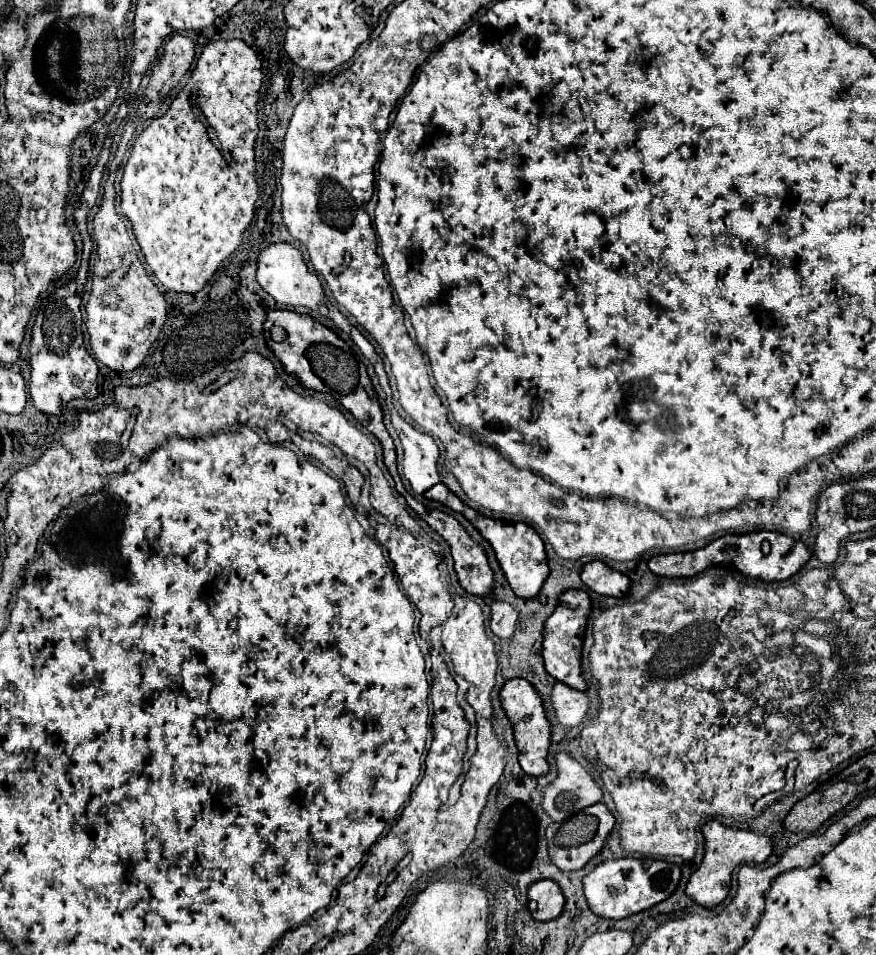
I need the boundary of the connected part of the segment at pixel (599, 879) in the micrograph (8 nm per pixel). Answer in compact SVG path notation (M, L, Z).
M613 859L595 865L583 877L583 893L587 897L589 909L597 917L605 919L625 919L633 913L649 909L661 901L665 901L681 879L681 869L675 863L657 861L657 859Z

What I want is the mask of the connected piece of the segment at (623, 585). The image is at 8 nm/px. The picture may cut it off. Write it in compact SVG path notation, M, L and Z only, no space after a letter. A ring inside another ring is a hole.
M591 561L581 571L581 581L599 595L625 597L629 591L629 577L609 569L603 561Z

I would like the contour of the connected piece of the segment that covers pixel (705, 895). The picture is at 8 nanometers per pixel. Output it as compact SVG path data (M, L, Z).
M707 821L703 825L701 833L705 837L705 855L703 855L701 865L693 871L693 875L685 887L685 893L701 907L711 909L727 897L733 869L741 863L763 863L771 855L773 841L767 835L743 831L743 829L735 829L735 827L725 827L719 821Z

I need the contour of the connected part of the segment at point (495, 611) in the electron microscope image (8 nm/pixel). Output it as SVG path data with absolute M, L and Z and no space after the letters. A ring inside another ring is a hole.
M493 601L491 603L491 631L501 637L501 639L509 639L515 631L517 625L517 611L505 603L505 601Z

